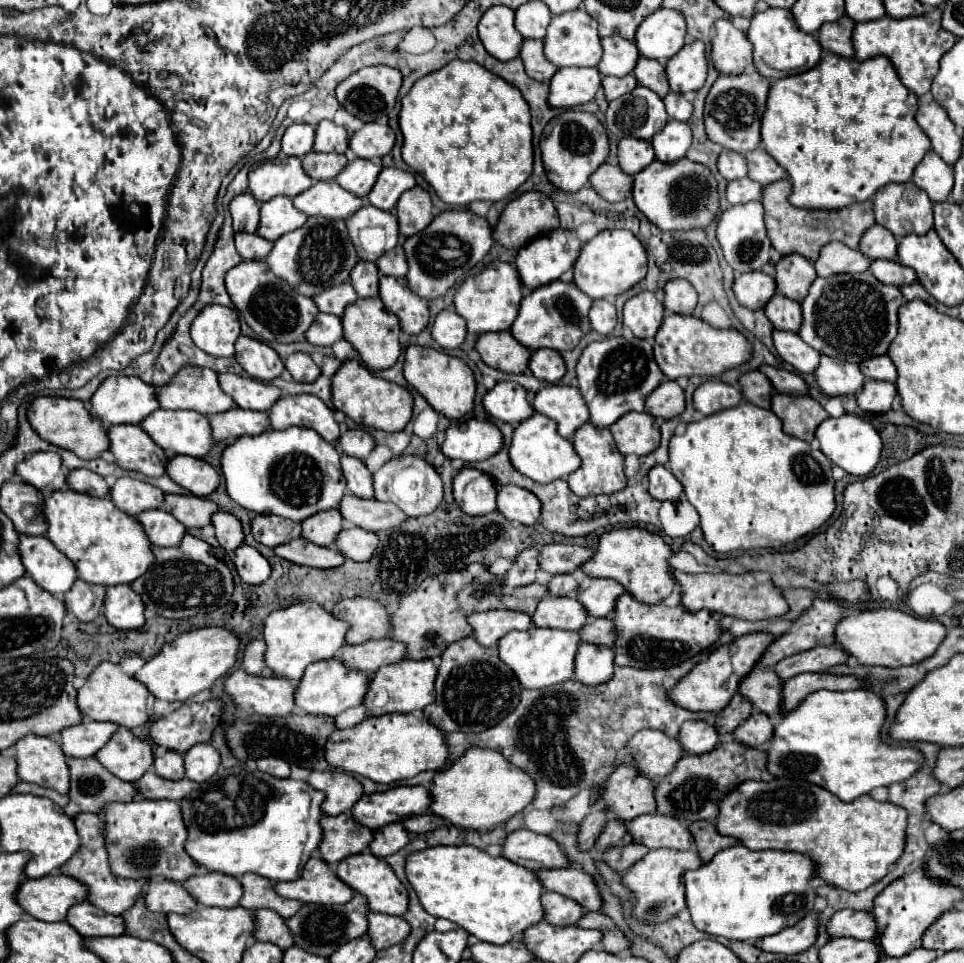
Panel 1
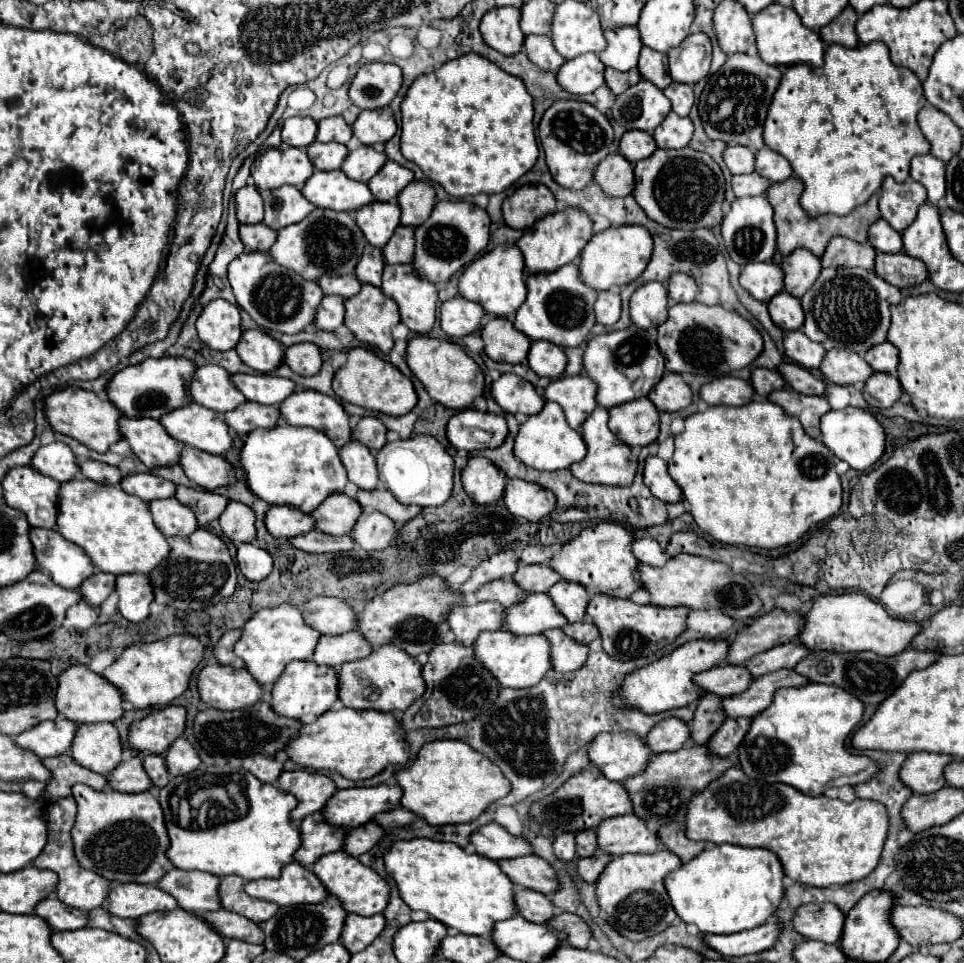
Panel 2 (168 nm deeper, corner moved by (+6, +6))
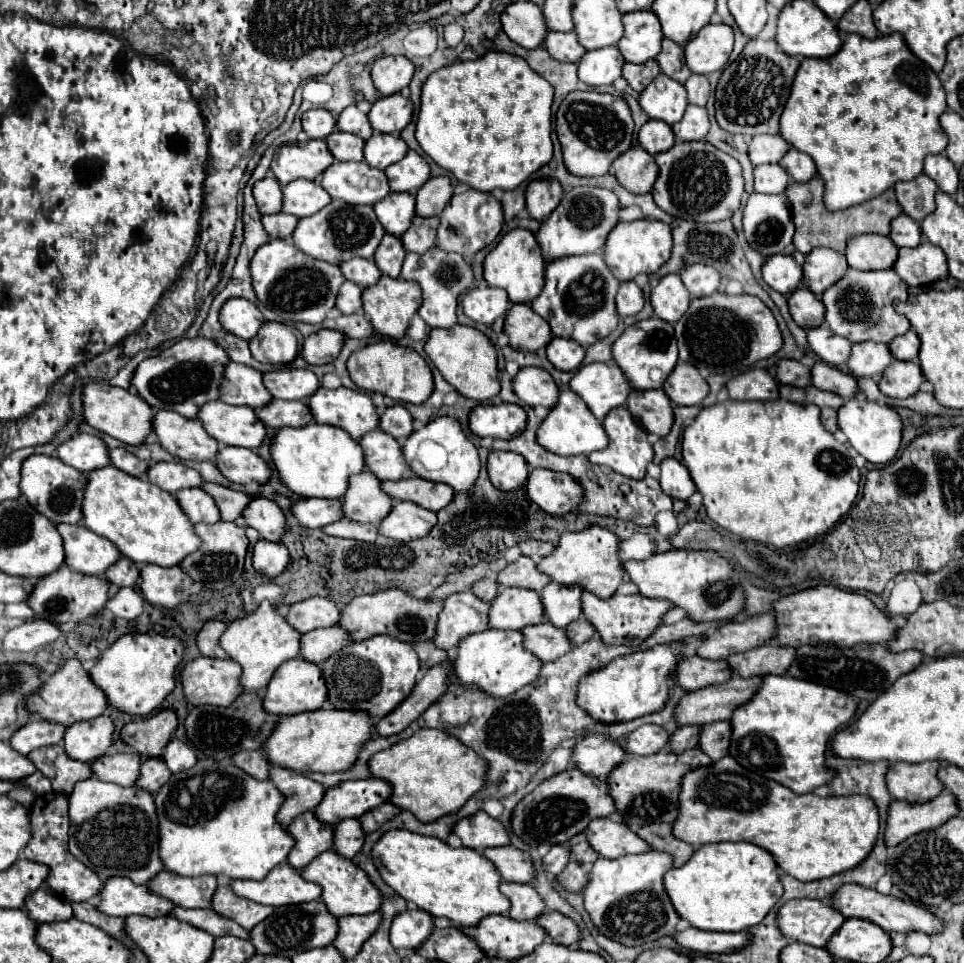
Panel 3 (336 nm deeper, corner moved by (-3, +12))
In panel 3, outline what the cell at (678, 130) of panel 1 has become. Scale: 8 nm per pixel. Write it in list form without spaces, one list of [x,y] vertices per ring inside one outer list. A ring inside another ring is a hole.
[[[690,104],[686,108],[684,118],[680,122],[672,124],[672,130],[674,130],[676,138],[684,140],[684,142],[688,142],[688,140],[704,140],[704,136],[710,130],[710,120],[708,120],[706,108]]]

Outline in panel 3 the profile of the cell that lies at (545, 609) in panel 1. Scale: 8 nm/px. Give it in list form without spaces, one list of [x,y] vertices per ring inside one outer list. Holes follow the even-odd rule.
[[[502,588],[490,602],[490,628],[520,630],[542,620],[542,602],[534,590]]]

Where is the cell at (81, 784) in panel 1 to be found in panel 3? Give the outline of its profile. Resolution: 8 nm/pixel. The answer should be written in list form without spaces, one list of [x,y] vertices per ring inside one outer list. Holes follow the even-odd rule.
[[[60,744],[32,750],[28,758],[36,766],[36,770],[40,770],[52,782],[52,790],[66,796],[72,792],[78,780],[92,778],[90,766],[86,762],[66,758],[66,752]]]

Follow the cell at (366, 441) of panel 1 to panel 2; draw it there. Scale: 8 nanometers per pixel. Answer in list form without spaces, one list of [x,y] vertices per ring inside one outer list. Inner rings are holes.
[[[373,416],[361,418],[359,424],[353,428],[353,440],[365,444],[369,450],[379,450],[385,444],[387,428]]]

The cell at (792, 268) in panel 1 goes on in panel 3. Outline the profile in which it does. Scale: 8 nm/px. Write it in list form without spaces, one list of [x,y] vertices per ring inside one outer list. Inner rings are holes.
[[[814,248],[804,262],[802,284],[820,296],[832,282],[838,282],[838,278],[842,278],[846,270],[848,262],[844,254],[826,248]]]

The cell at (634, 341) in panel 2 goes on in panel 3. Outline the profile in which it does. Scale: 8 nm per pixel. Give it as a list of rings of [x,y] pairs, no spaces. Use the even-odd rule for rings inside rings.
[[[660,318],[642,320],[642,322],[638,322],[638,324],[634,324],[634,326],[624,330],[624,334],[612,346],[612,356],[614,356],[616,364],[628,376],[632,388],[638,388],[638,390],[660,388],[662,380],[674,370],[676,360],[678,360],[678,346],[676,346],[676,338],[674,338],[674,326],[664,322],[664,320],[660,320]],[[652,368],[660,368],[662,380],[654,382],[650,378],[650,370]]]

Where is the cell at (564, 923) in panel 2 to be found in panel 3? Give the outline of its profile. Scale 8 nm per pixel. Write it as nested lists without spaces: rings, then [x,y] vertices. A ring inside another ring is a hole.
[[[544,912],[534,920],[538,926],[542,926],[546,930],[546,934],[562,946],[570,946],[570,944],[578,944],[580,940],[580,930],[576,926],[576,922],[572,922],[570,918],[562,916],[560,912]]]

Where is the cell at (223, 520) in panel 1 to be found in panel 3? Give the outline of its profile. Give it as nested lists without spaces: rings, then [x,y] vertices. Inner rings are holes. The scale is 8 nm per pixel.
[[[254,498],[244,510],[244,522],[256,528],[264,540],[280,542],[286,532],[286,518],[280,506],[268,498]]]

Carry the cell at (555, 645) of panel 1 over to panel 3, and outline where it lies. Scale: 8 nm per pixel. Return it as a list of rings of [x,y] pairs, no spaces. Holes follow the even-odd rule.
[[[484,630],[462,638],[456,658],[452,662],[452,674],[456,682],[464,688],[474,686],[484,694],[490,694],[492,698],[506,698],[522,686],[534,682],[538,678],[540,666],[542,662],[534,654],[524,650],[520,632]]]

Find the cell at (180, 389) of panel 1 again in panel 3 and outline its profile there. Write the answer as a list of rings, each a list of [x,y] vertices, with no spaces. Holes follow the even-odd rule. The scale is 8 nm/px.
[[[230,362],[226,366],[226,376],[220,386],[220,400],[236,406],[262,408],[272,402],[272,394],[262,382],[262,372]]]

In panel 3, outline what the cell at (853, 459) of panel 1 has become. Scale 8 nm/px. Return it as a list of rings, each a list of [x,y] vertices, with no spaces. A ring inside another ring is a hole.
[[[852,398],[838,410],[838,426],[848,436],[850,446],[872,464],[890,464],[900,450],[902,420],[900,414],[890,406],[880,406],[878,402]]]

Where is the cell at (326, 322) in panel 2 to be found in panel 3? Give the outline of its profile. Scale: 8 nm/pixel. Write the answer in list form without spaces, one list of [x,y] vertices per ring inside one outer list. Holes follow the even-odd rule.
[[[346,280],[340,288],[340,294],[336,298],[336,306],[344,312],[344,314],[354,314],[362,308],[362,288],[356,282]]]

